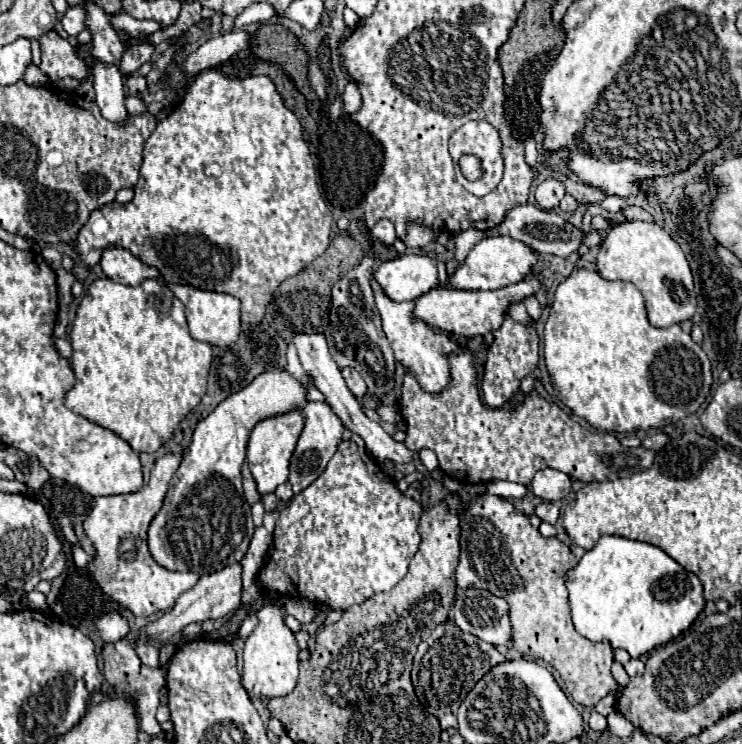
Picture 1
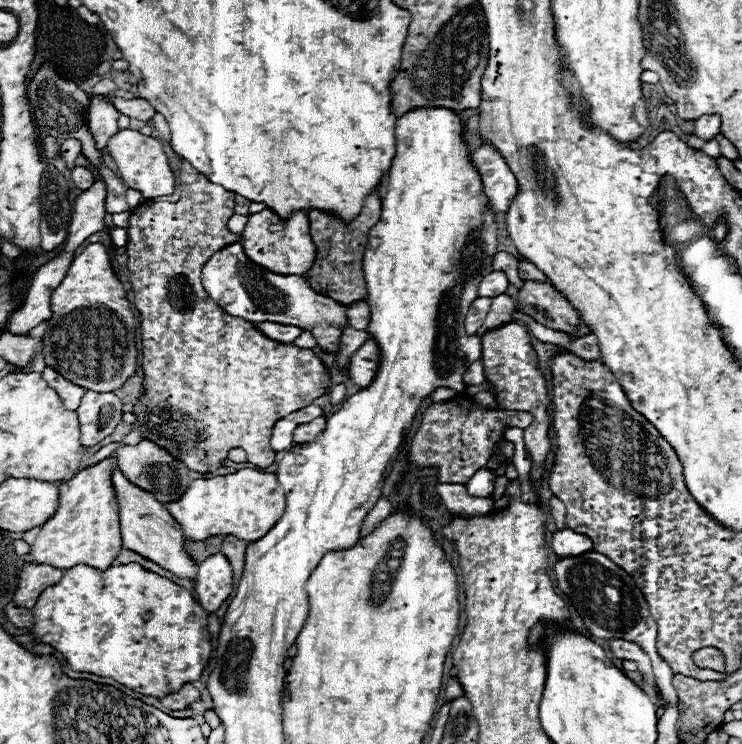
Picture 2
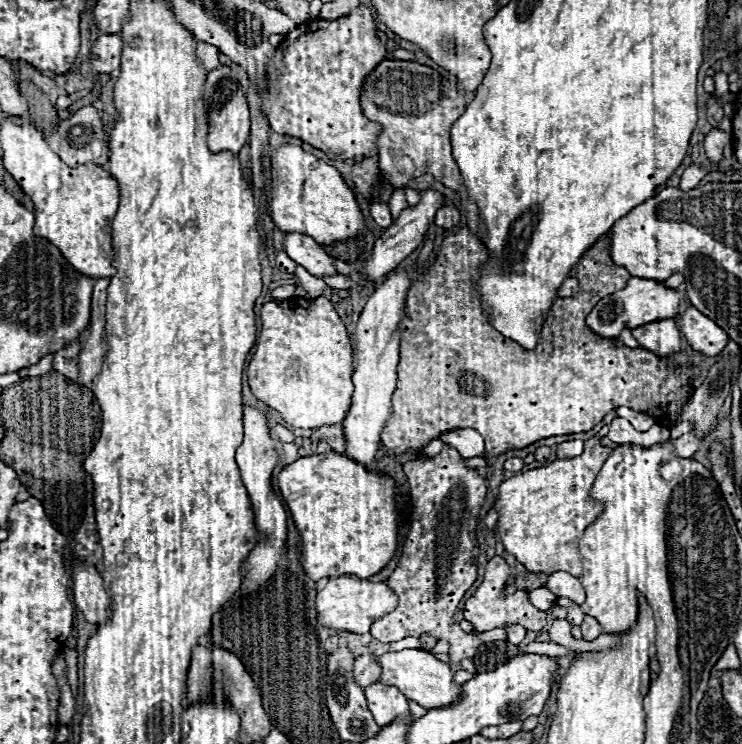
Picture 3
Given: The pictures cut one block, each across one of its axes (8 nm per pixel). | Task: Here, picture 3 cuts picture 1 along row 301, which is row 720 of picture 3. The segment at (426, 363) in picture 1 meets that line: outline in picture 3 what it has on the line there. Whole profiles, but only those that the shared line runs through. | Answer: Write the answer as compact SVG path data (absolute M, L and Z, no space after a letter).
M374 682L366 688L366 700L368 700L368 708L370 708L374 720L380 726L390 724L398 716L408 716L406 696L396 686L386 686L386 684Z

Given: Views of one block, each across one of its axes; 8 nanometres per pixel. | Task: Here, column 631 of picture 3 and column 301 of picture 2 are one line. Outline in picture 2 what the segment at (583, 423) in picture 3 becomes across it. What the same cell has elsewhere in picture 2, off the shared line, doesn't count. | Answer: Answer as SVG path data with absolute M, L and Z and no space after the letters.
M180 158L180 172L178 172L178 182L182 184L182 192L180 192L180 200L176 204L168 204L168 202L144 202L140 204L138 208L134 208L130 212L130 218L128 218L128 244L126 244L126 254L128 254L128 264L126 268L130 270L130 282L132 282L132 288L134 288L134 304L140 312L140 326L142 326L142 342L144 342L144 348L142 348L142 370L144 370L144 396L136 402L136 408L134 408L134 416L136 416L136 422L134 422L134 430L140 430L142 436L146 440L152 440L156 444L160 444L162 448L166 448L170 454L174 454L176 458L184 460L186 466L194 472L210 472L214 468L220 466L222 460L226 460L228 456L228 450L230 448L242 448L248 456L248 462L256 464L258 468L266 468L274 462L274 456L276 452L270 448L270 434L272 434L272 428L274 424L278 422L278 418L294 412L294 410L300 410L308 404L312 404L316 398L324 396L330 388L330 372L326 370L326 366L322 364L322 360L316 356L316 352L312 348L298 348L294 344L282 344L282 342L276 342L276 340L270 340L266 338L264 334L260 334L252 322L244 320L244 318L236 318L236 316L230 316L226 314L220 306L214 304L214 300L208 296L208 292L204 290L202 286L202 268L204 264L210 260L210 256L214 252L218 252L220 248L224 248L226 244L234 244L236 242L236 236L228 232L226 228L226 222L228 218L234 214L234 192L228 192L224 190L222 186L218 184L212 184L208 182L200 172L196 172L186 160Z

